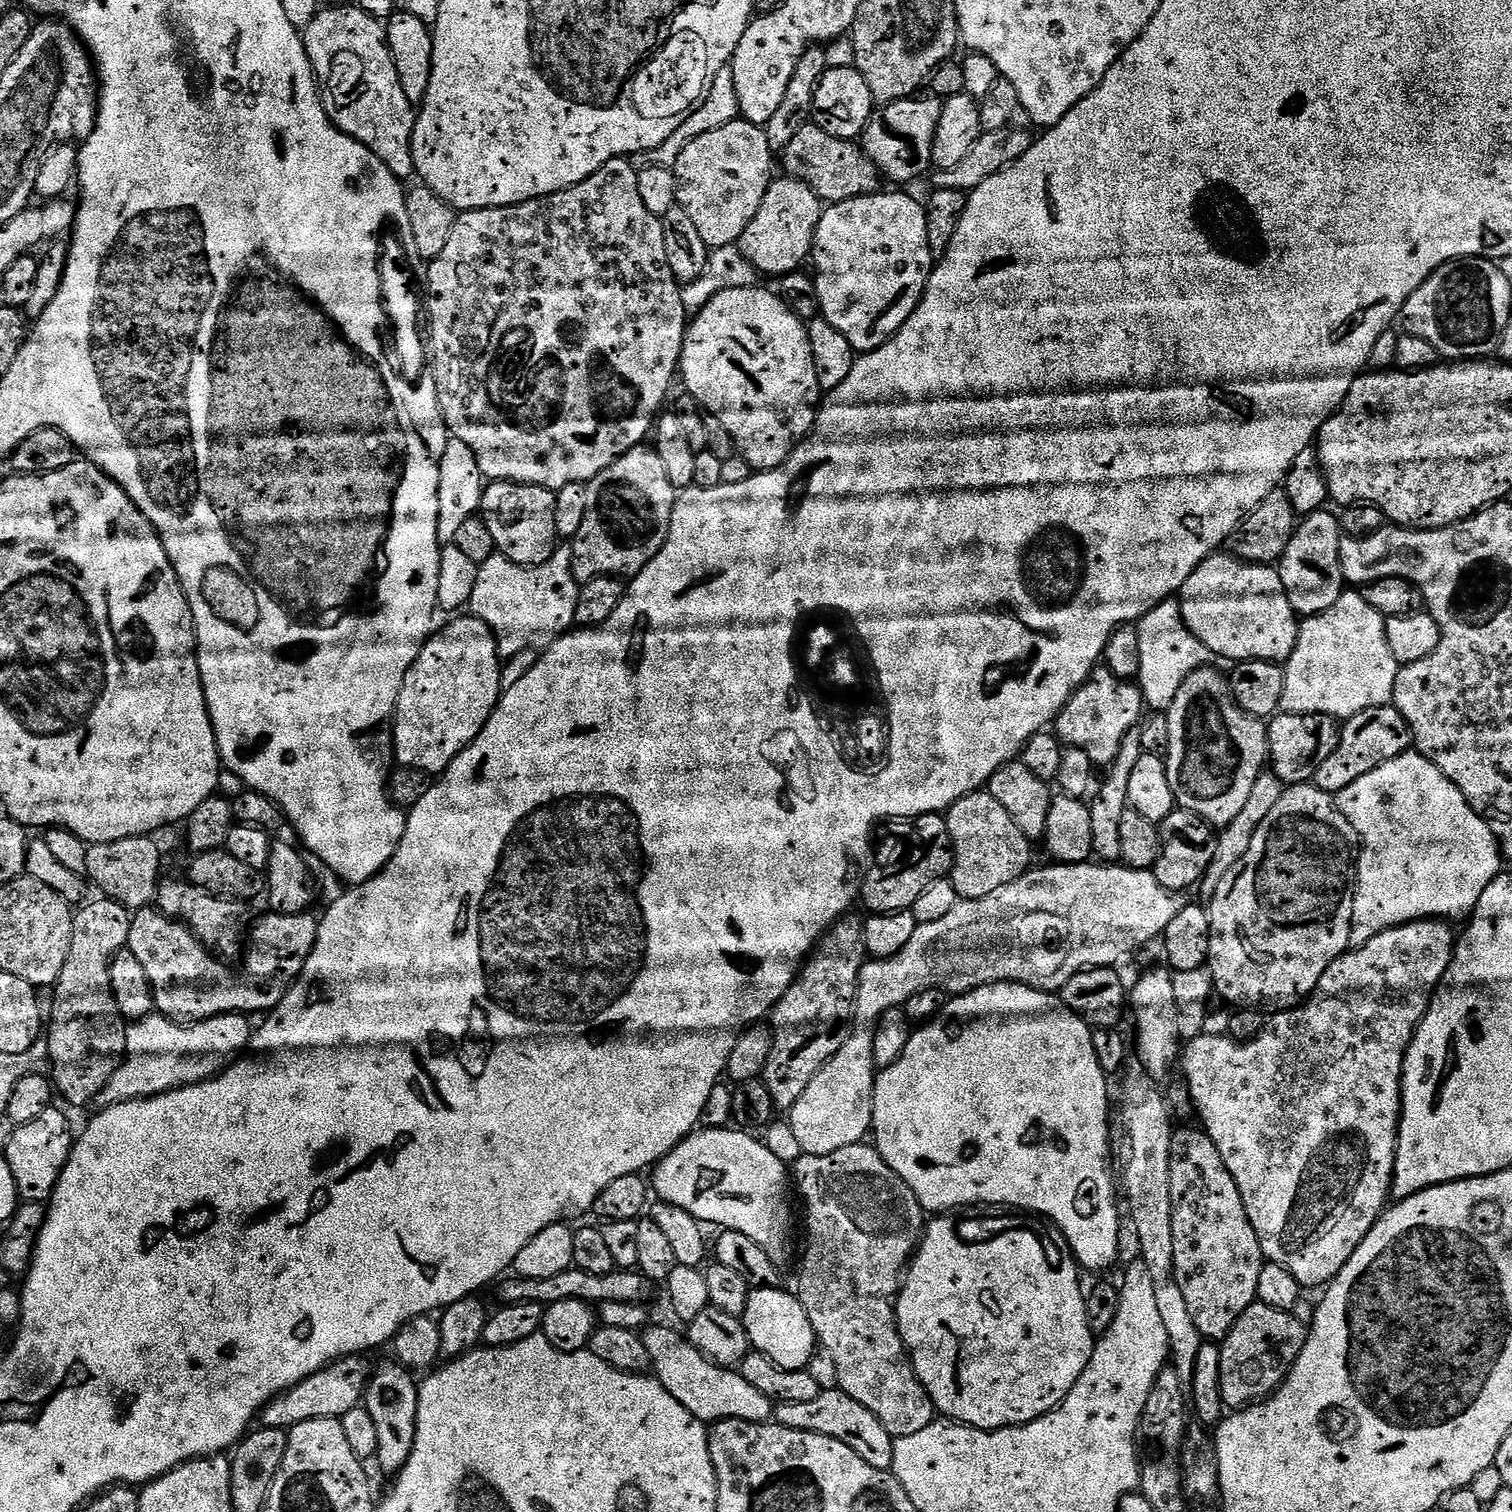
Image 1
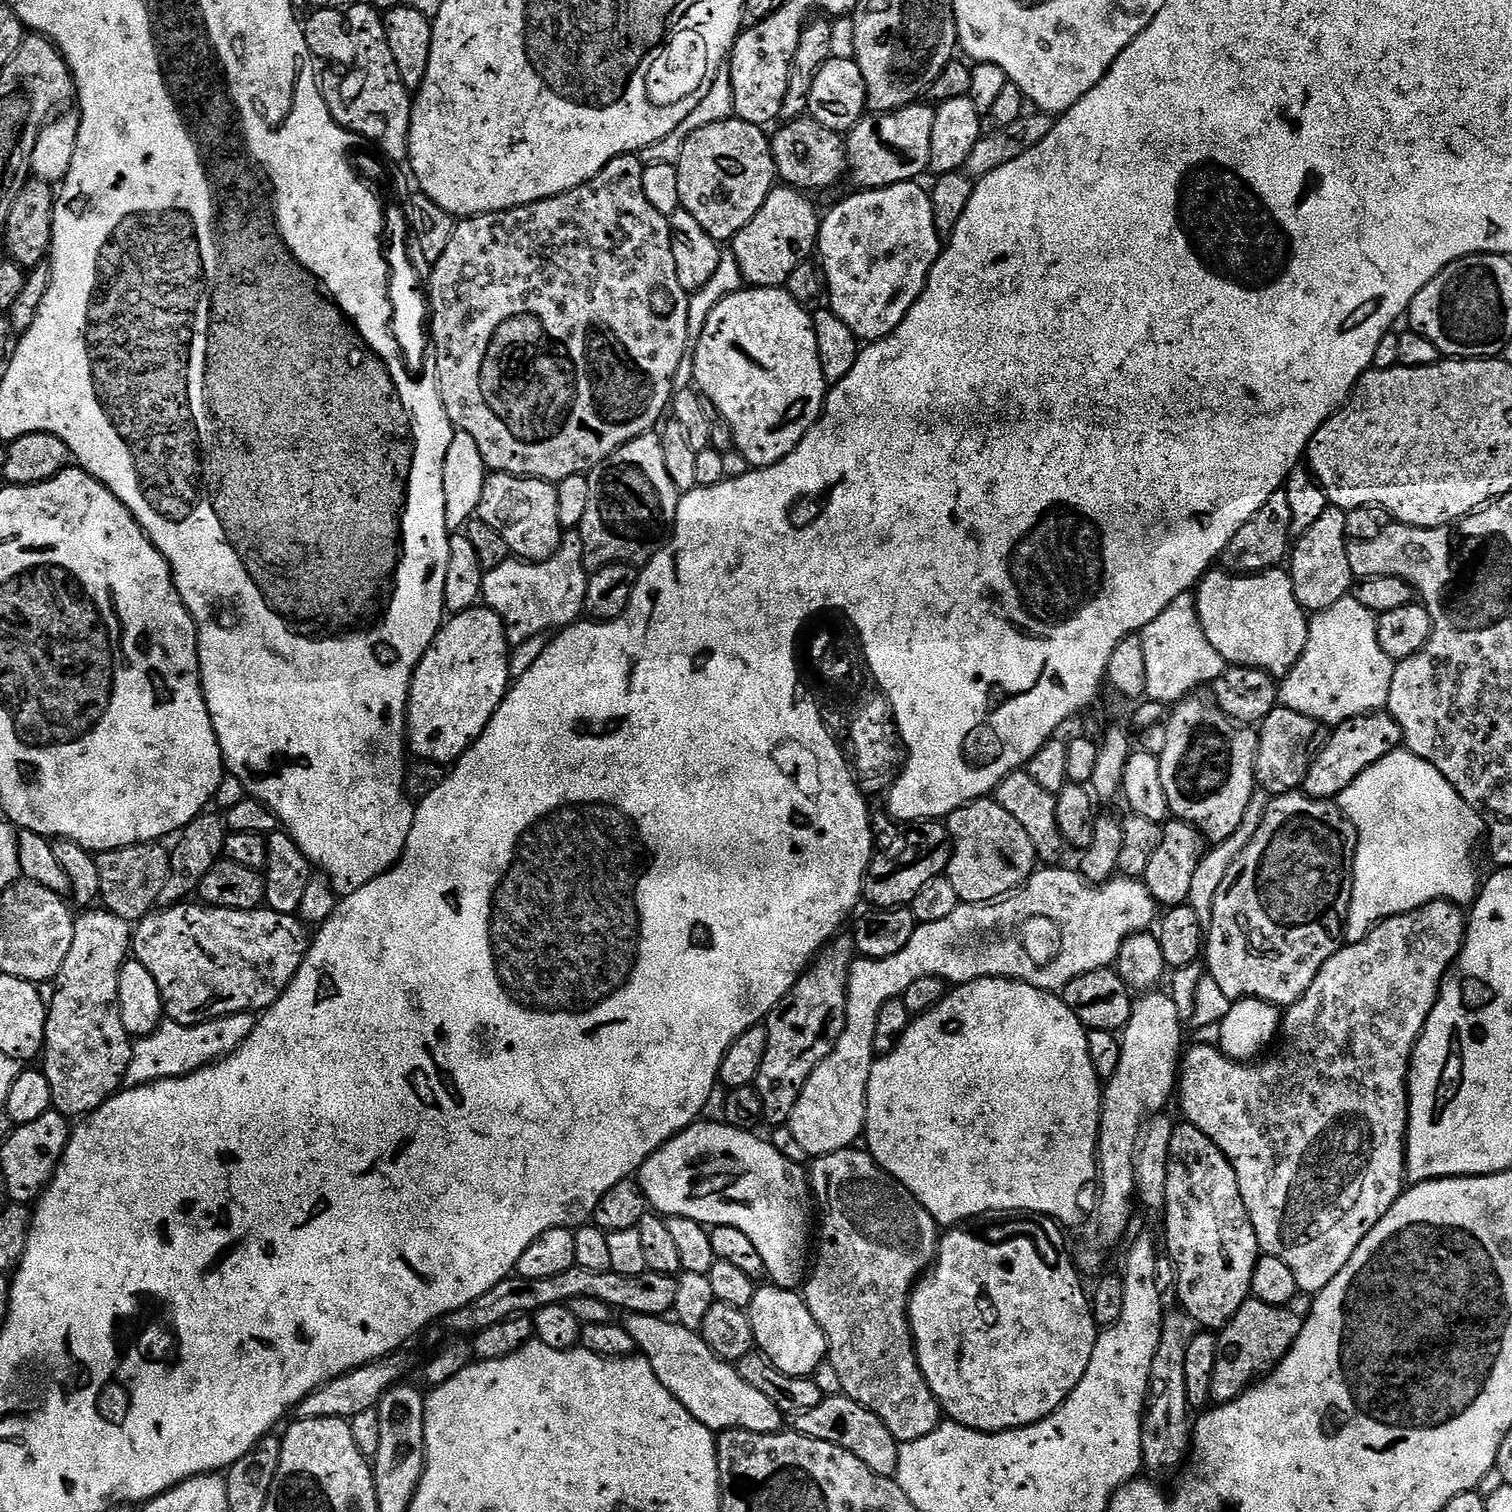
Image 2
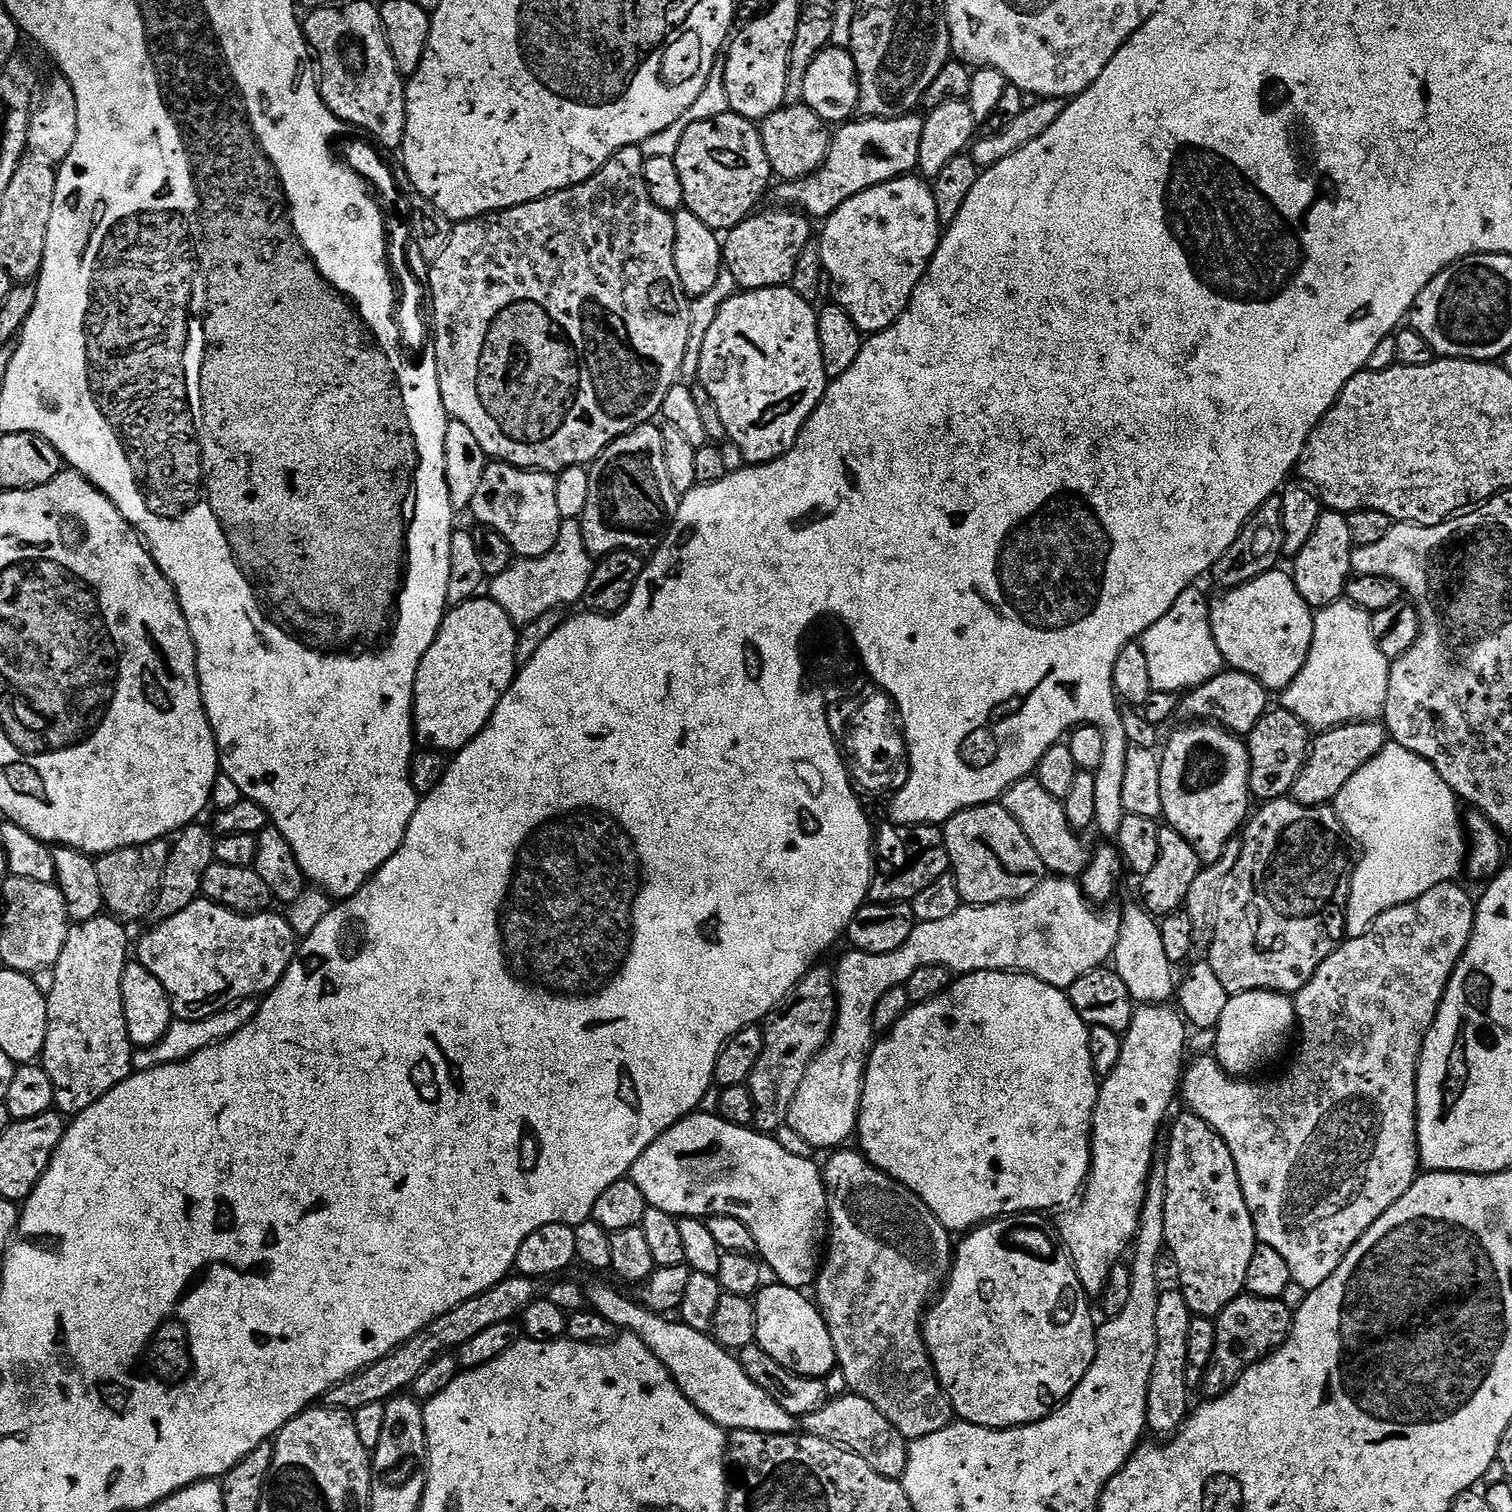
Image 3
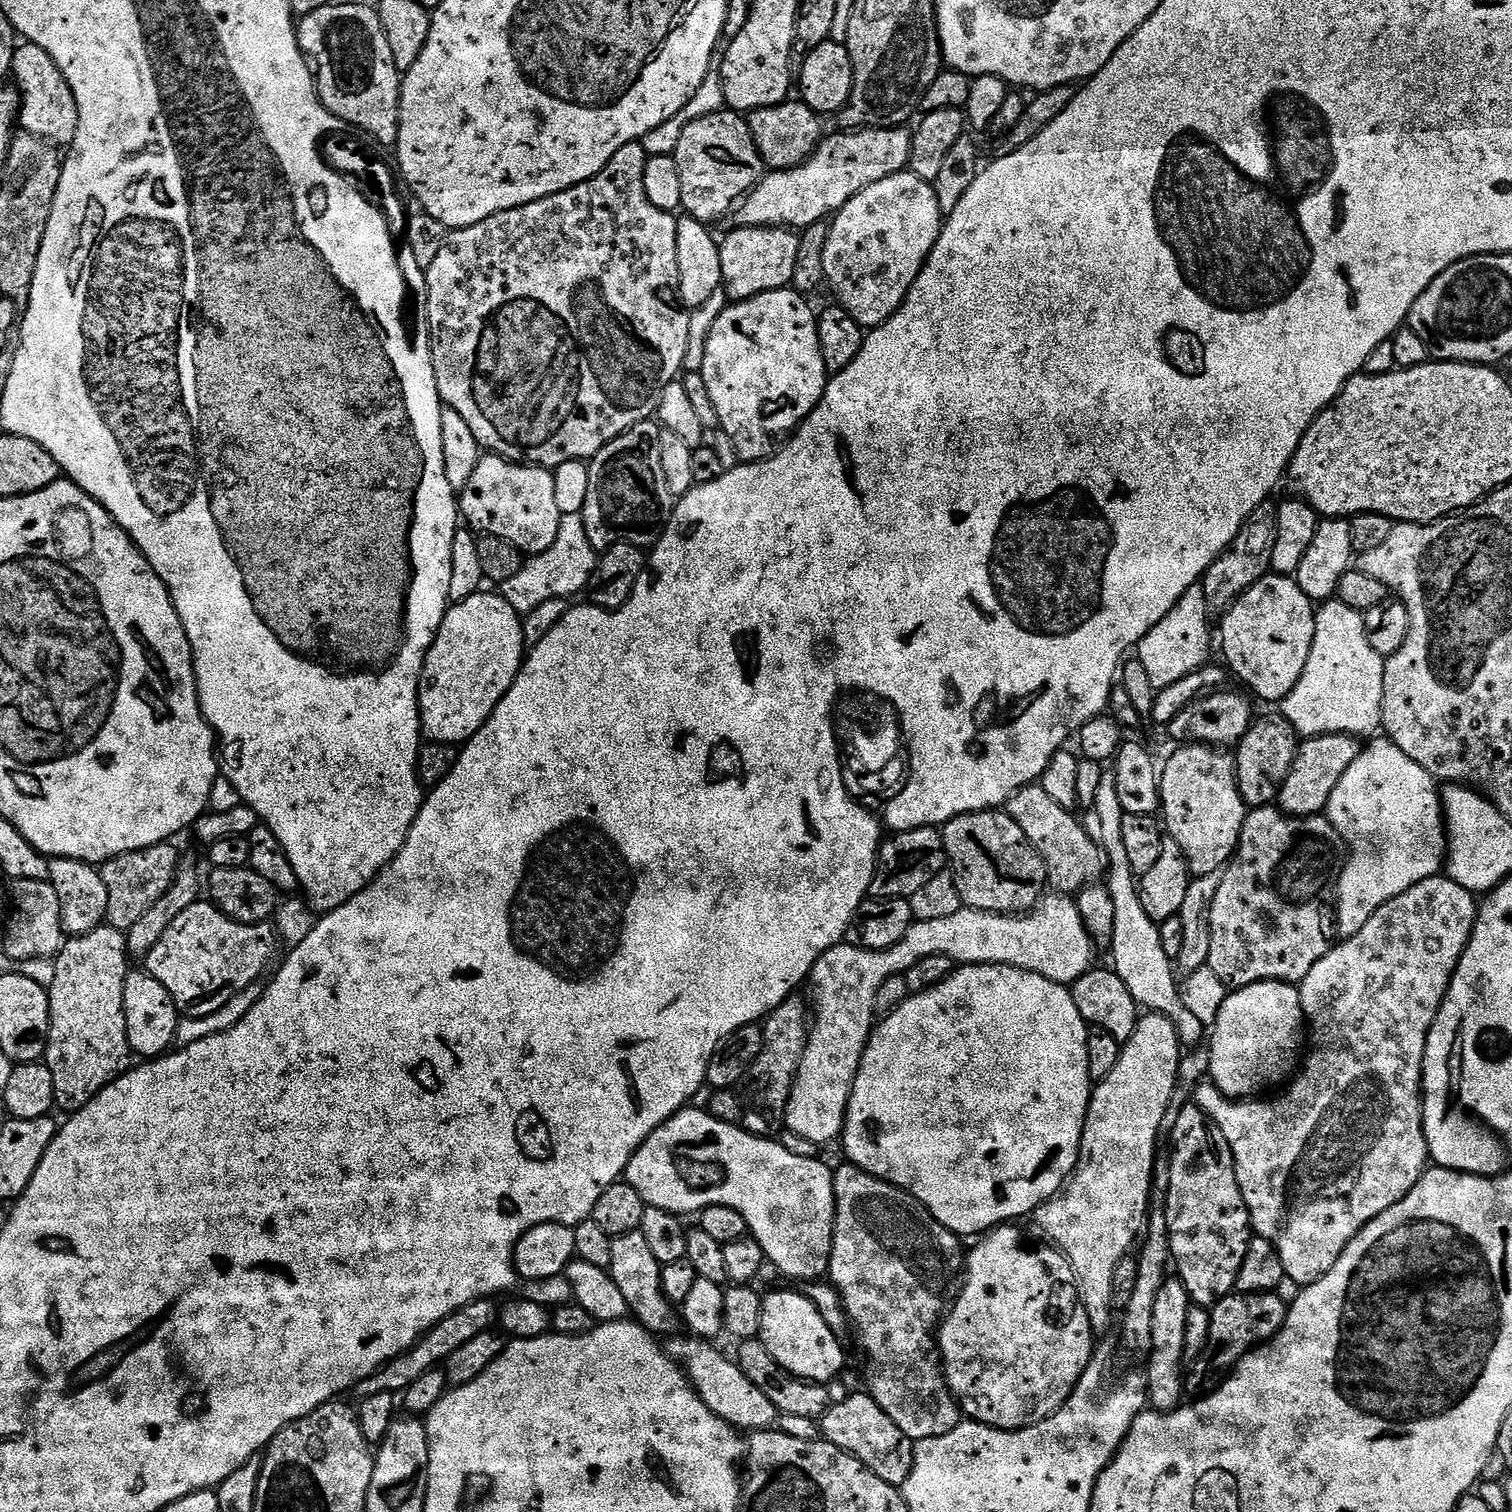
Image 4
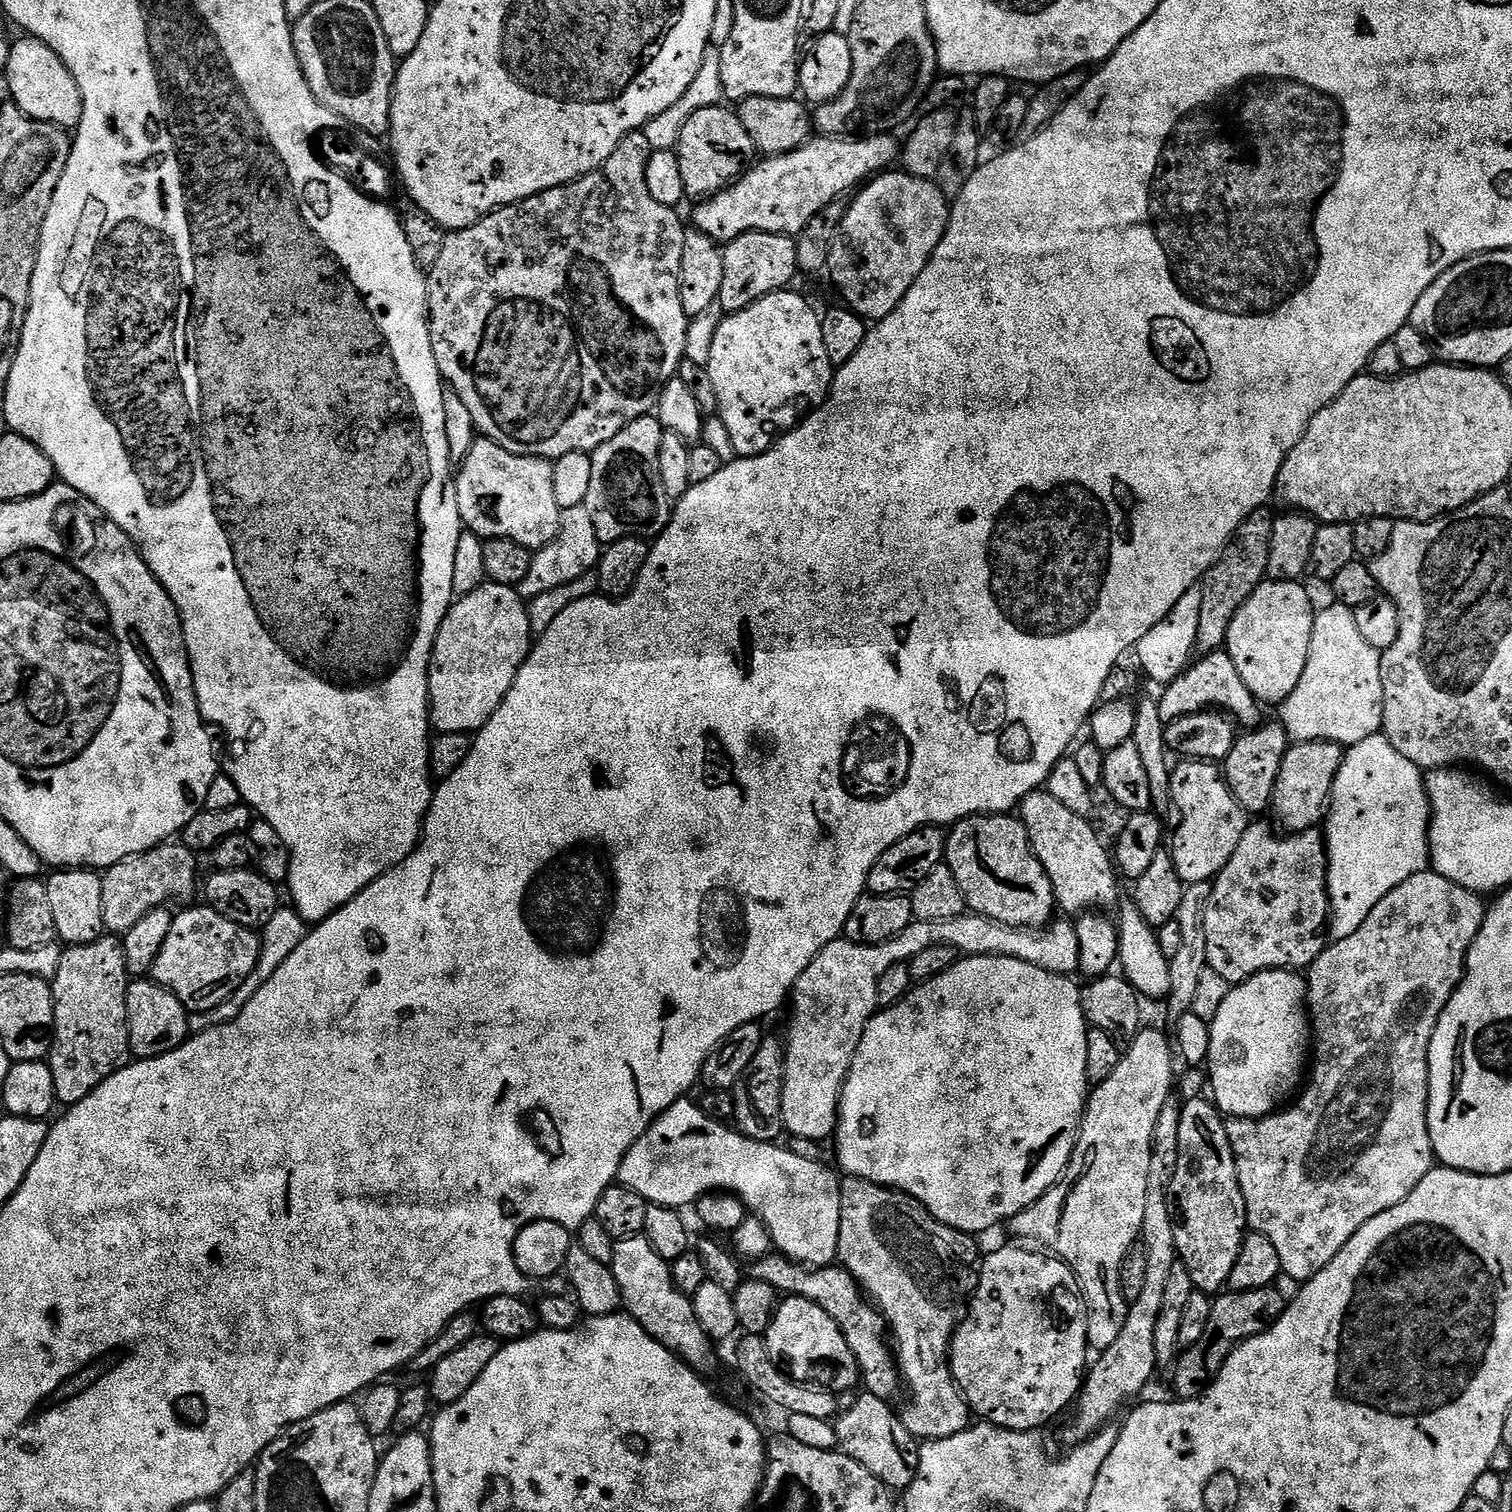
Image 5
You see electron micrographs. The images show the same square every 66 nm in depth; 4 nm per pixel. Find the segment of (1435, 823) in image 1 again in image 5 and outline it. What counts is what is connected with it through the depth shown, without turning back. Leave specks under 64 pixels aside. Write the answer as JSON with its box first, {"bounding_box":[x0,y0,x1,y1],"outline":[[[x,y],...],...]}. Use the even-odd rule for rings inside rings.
{"bounding_box":[1326,734,1430,941],"outline":[[[1383,734],[1362,738],[1344,753],[1344,761],[1334,778],[1332,798],[1326,809],[1326,843],[1328,846],[1328,906],[1330,919],[1328,936],[1333,941],[1350,938],[1370,910],[1390,894],[1406,878],[1429,867],[1428,826],[1430,809],[1428,795],[1424,793],[1425,773],[1410,758],[1398,754]]]}

